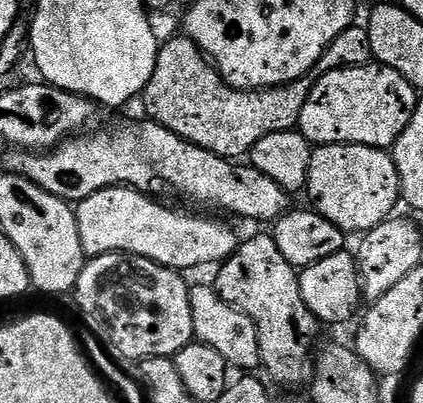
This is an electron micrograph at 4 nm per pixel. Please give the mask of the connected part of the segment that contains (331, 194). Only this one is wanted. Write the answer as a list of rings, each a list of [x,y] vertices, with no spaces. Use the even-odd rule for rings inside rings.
[[[316,146],[310,160],[306,194],[312,197],[316,213],[330,220],[330,224],[349,235],[363,236],[393,217],[392,209],[401,201],[398,168],[391,153],[376,146]]]

